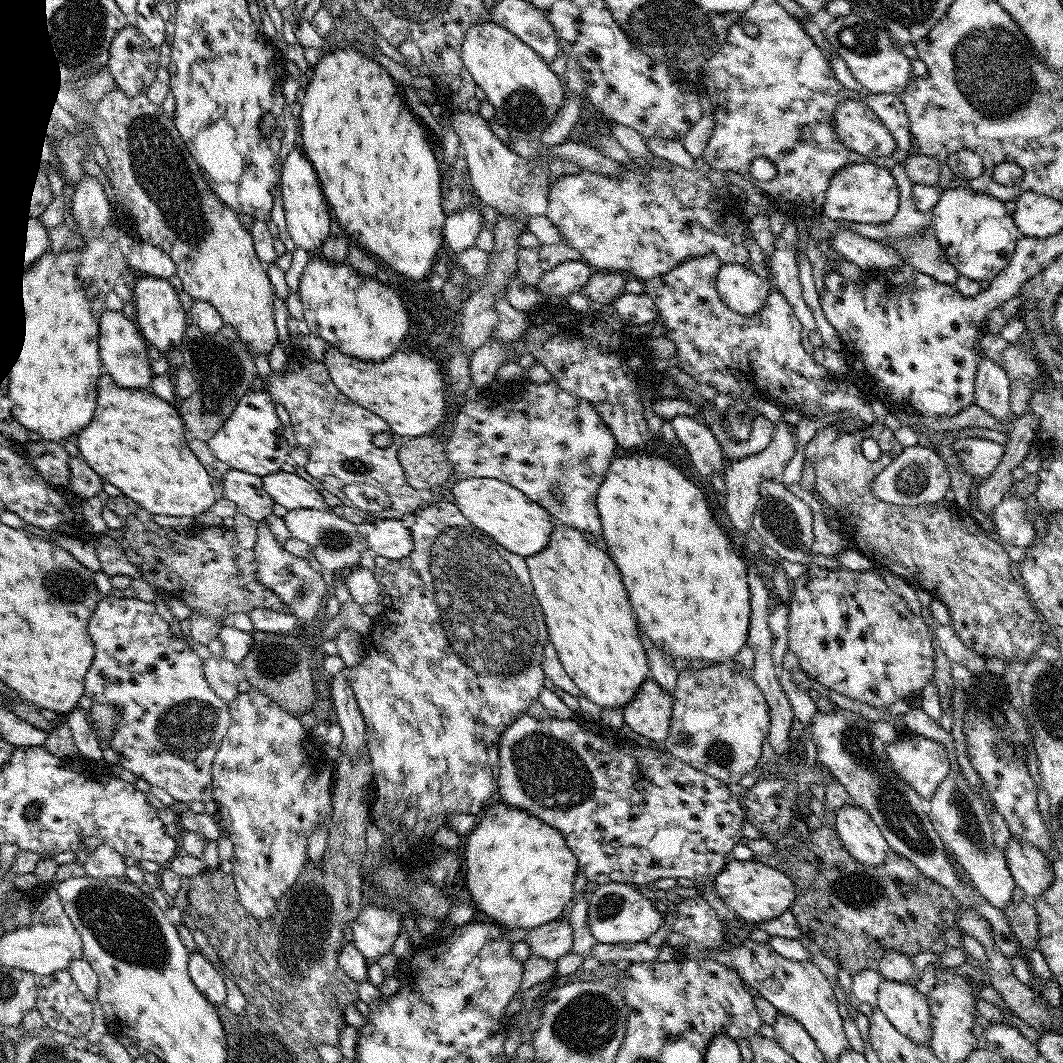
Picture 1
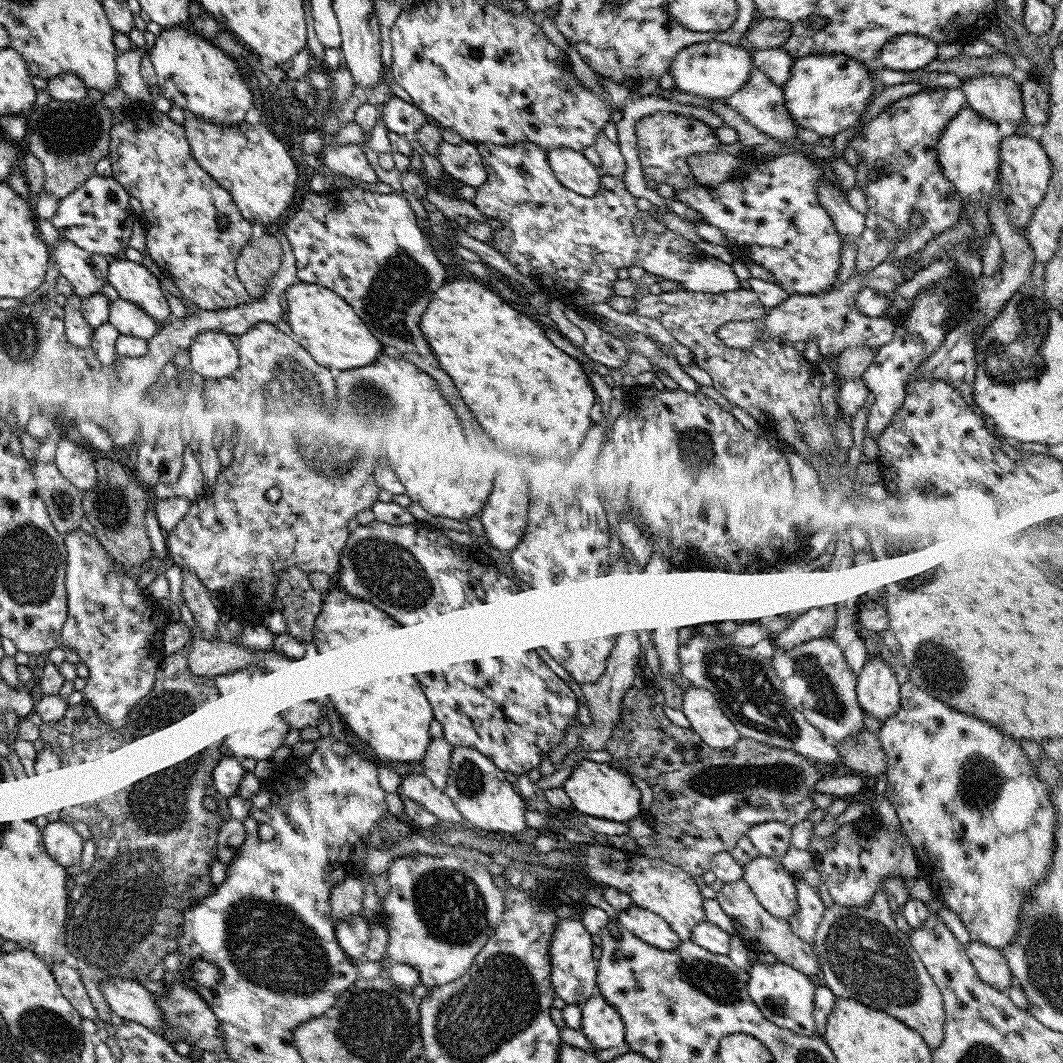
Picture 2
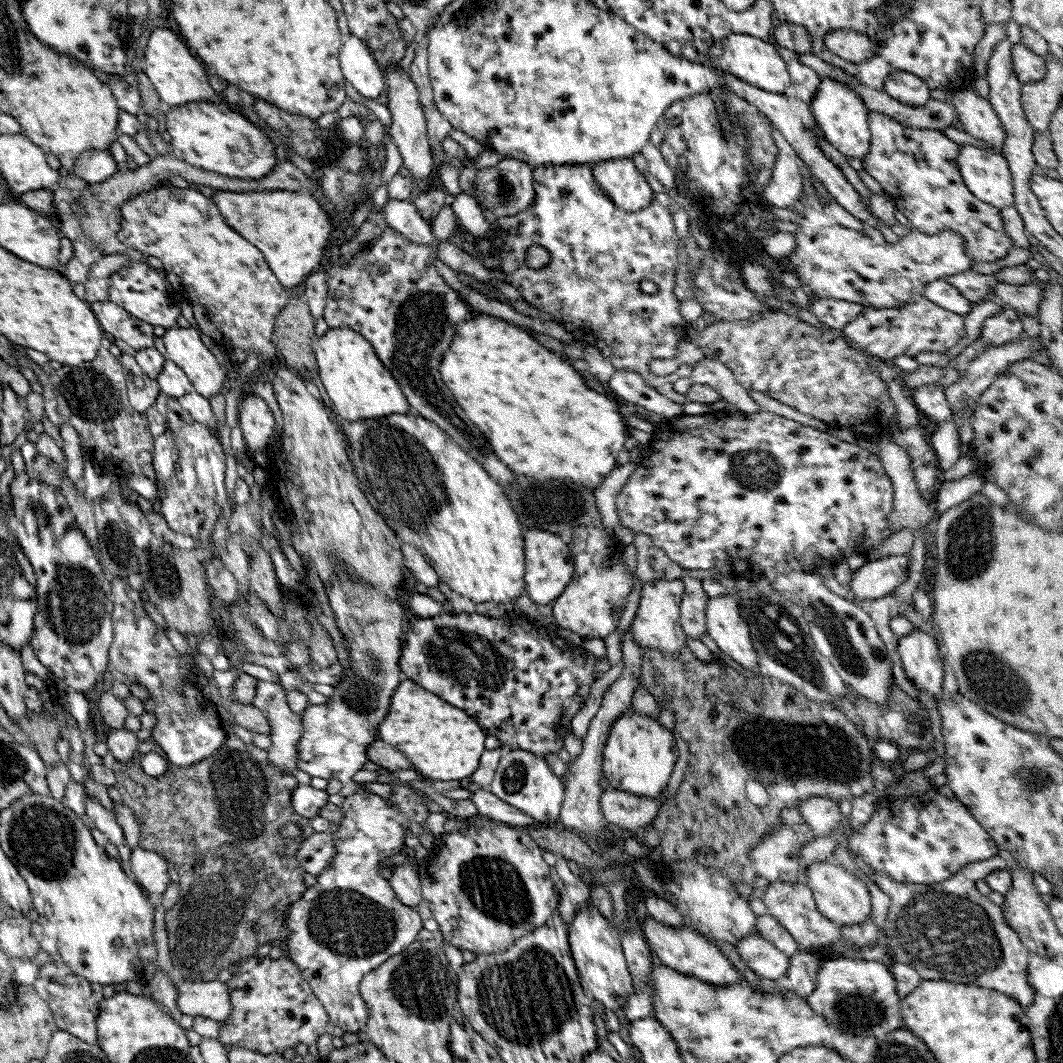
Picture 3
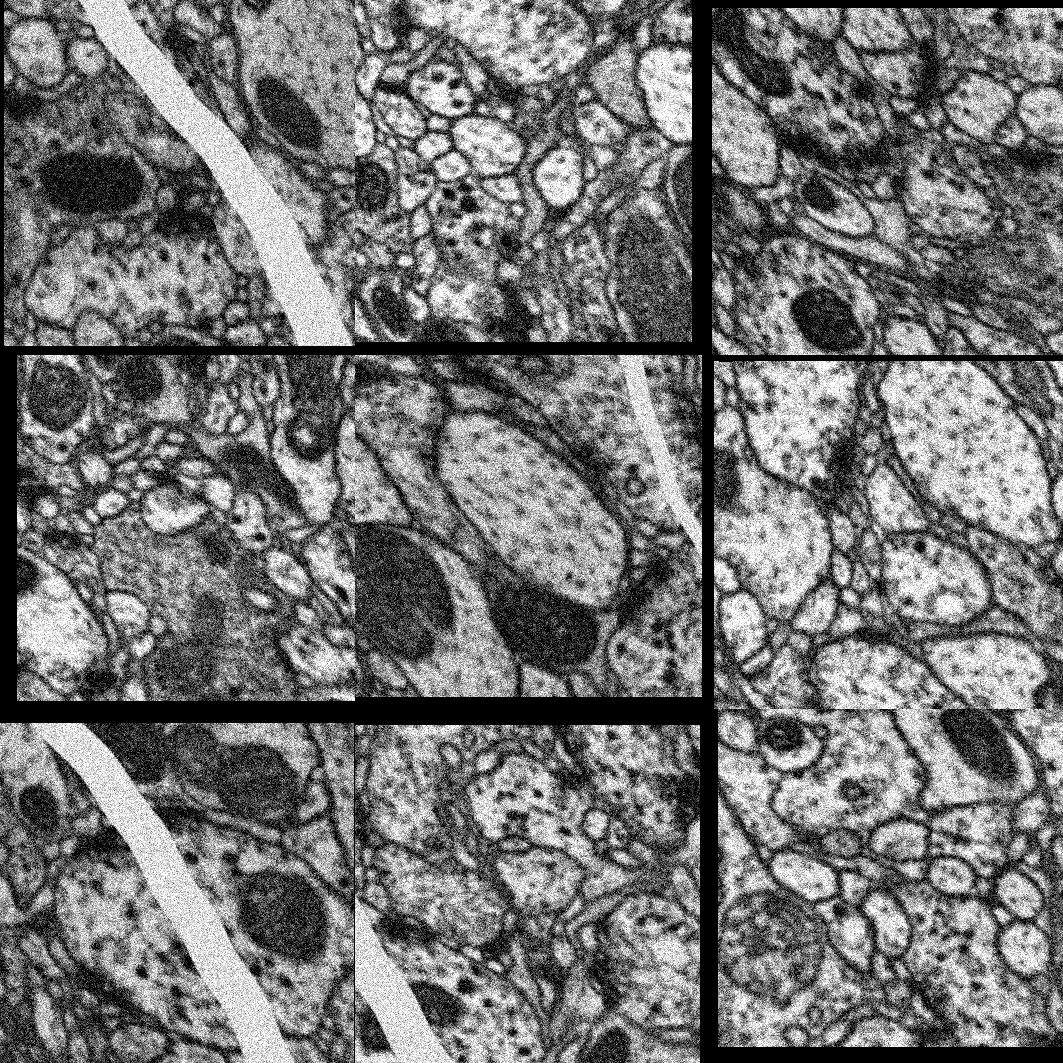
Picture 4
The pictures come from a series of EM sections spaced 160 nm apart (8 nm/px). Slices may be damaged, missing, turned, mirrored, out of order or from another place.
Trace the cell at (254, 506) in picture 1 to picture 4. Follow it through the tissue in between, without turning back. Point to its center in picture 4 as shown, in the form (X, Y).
(397, 110)

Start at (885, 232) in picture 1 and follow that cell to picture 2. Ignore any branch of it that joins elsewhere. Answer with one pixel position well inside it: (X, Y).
(761, 101)

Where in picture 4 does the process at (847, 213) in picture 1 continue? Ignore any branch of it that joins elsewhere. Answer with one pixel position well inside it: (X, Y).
(816, 882)

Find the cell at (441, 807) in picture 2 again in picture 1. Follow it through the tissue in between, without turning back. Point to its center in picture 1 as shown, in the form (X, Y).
(555, 940)

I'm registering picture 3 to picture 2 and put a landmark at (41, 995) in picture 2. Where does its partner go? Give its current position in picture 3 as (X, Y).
(151, 1029)

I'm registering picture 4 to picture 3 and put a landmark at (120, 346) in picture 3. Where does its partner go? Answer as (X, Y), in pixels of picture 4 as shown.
(393, 141)

